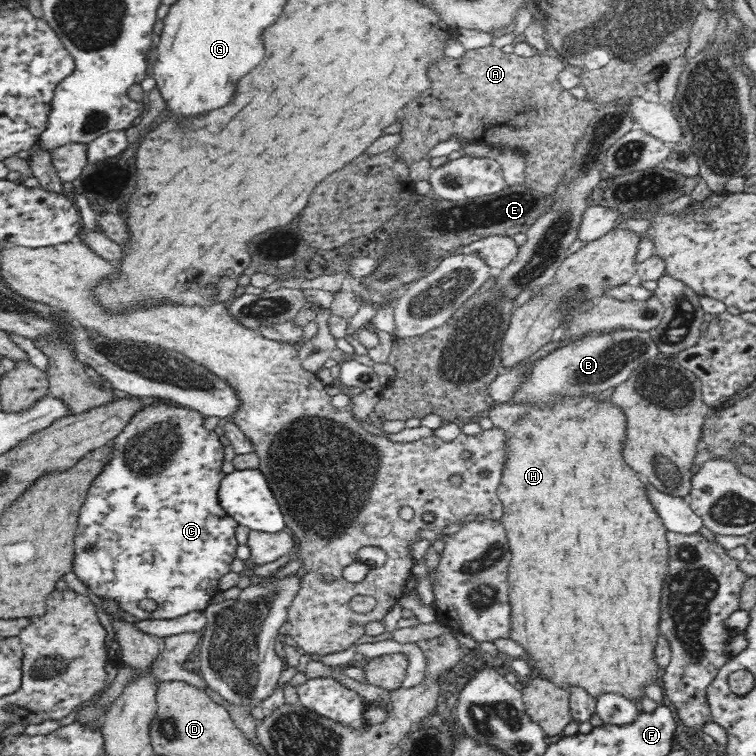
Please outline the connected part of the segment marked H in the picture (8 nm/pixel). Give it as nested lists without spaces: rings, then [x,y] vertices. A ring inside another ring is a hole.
[[[590,398],[558,400],[552,407],[494,404],[488,409],[487,417],[493,422],[494,427],[502,428],[508,433],[508,442],[510,442],[510,452],[506,450],[506,464],[498,486],[498,496],[504,504],[500,521],[512,552],[512,560],[507,570],[508,601],[510,601],[509,639],[524,650],[524,656],[521,658],[529,668],[534,668],[538,674],[542,674],[546,680],[550,680],[562,690],[568,690],[572,686],[582,688],[584,692],[588,692],[588,696],[596,700],[602,694],[622,694],[632,702],[646,698],[644,689],[648,686],[656,686],[662,676],[662,670],[656,662],[656,638],[660,636],[656,628],[660,622],[660,590],[669,569],[669,546],[664,538],[664,524],[656,516],[656,512],[652,512],[650,502],[646,502],[644,490],[640,488],[642,482],[638,474],[630,470],[620,458],[620,444],[626,430],[626,417],[618,407],[614,408],[612,403],[596,404]]]

